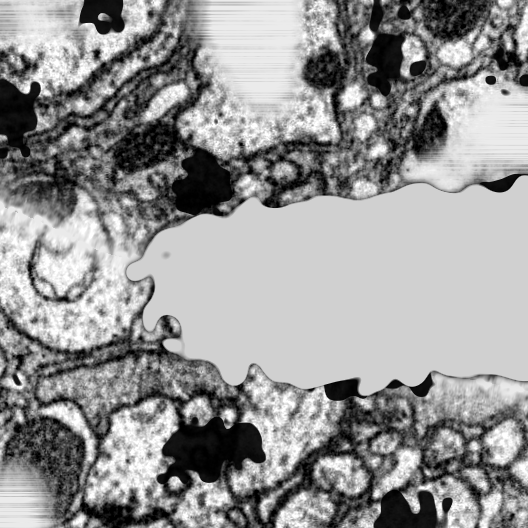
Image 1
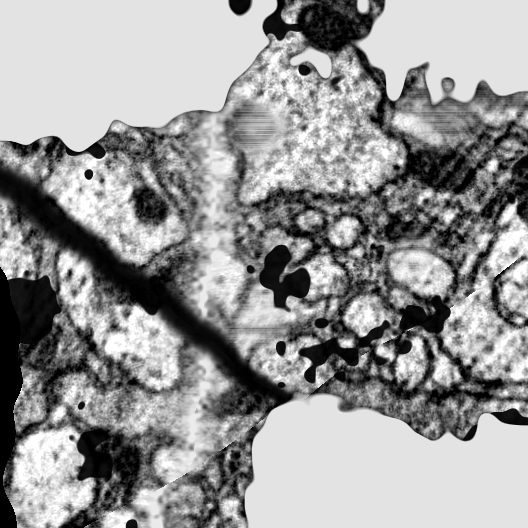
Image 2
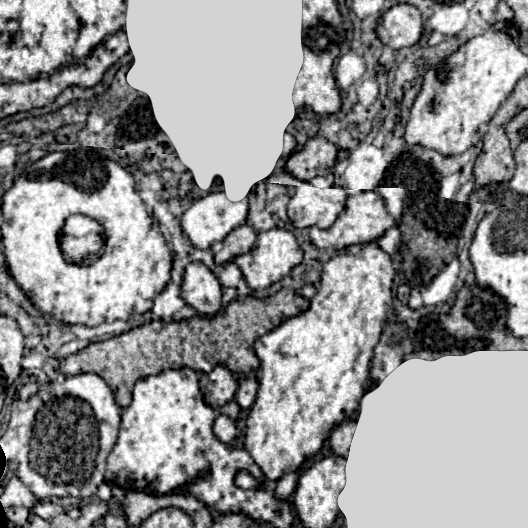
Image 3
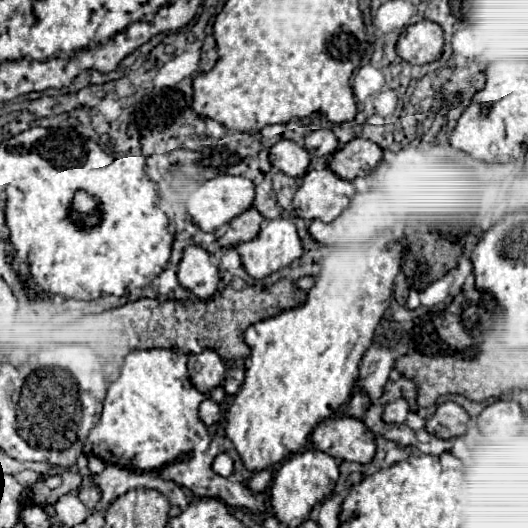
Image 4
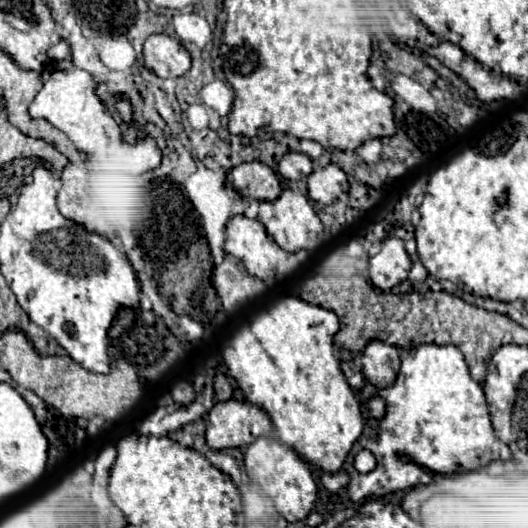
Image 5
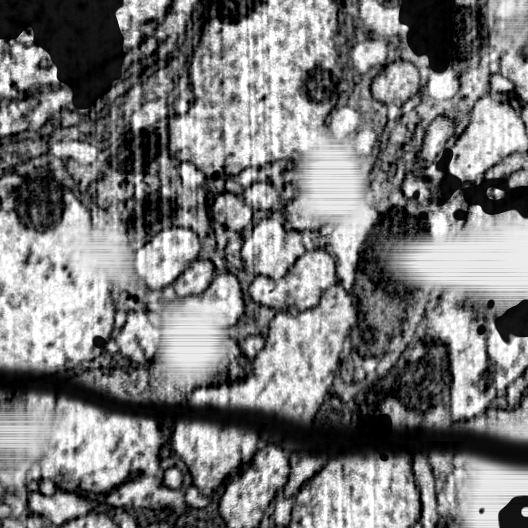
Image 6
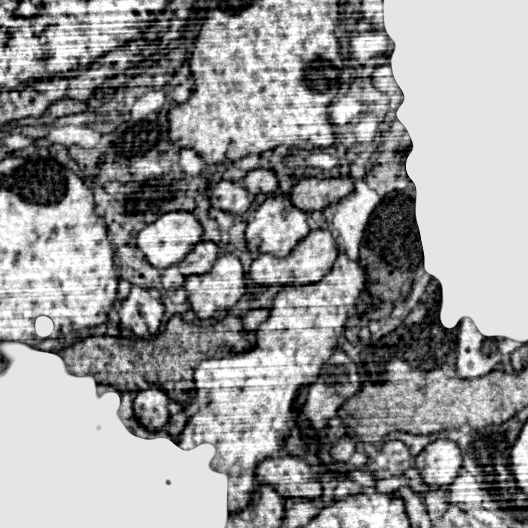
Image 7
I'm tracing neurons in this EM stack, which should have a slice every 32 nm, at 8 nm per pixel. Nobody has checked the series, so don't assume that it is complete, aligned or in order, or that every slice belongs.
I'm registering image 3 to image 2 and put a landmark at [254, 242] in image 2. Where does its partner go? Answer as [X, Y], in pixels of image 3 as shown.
[335, 150]

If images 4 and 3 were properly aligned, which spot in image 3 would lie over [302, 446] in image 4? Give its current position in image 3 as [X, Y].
[321, 453]

